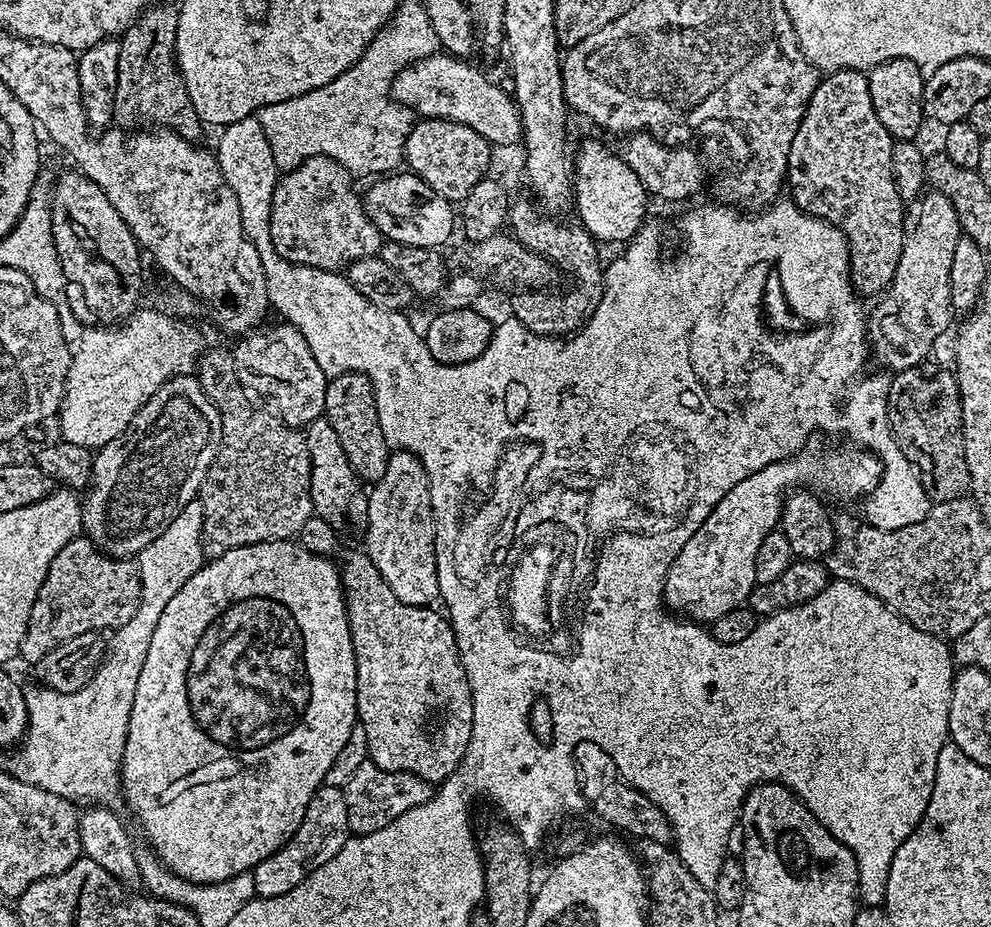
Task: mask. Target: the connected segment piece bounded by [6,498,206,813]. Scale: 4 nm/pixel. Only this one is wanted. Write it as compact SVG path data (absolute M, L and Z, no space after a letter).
M199 498L191 500L186 506L182 506L180 513L171 520L166 526L166 530L162 530L162 534L158 534L158 538L154 538L154 542L150 542L150 546L143 548L138 557L138 567L140 570L140 605L134 614L134 618L130 618L130 622L126 622L122 627L115 629L116 636L106 648L106 657L108 661L101 663L97 667L96 675L92 677L92 681L85 688L77 692L59 692L53 688L43 686L35 686L36 688L28 688L24 693L24 701L26 702L26 710L28 711L28 731L24 733L22 743L15 749L16 757L9 764L6 764L7 771L11 772L16 779L22 781L23 784L33 784L42 790L46 790L50 794L58 794L62 798L73 802L81 802L88 806L99 806L109 808L110 811L119 813L120 807L125 807L124 786L120 779L120 767L122 766L122 754L126 746L126 734L130 726L130 706L134 706L134 690L138 686L138 674L142 674L142 662L146 662L146 650L150 650L150 634L154 634L154 626L158 626L158 618L162 618L162 610L166 610L166 605L170 602L170 598L174 598L174 594L178 594L178 590L182 590L182 586L186 586L186 582L194 574L198 574L198 570L203 568L206 563L206 557L203 550L203 520L204 507Z

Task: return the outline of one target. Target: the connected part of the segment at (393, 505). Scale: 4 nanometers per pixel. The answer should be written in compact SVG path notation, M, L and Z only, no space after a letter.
M396 450L389 455L386 474L382 474L368 492L368 522L362 535L363 551L367 552L370 562L374 562L398 602L427 608L440 600L436 519L432 513L428 475L414 454Z

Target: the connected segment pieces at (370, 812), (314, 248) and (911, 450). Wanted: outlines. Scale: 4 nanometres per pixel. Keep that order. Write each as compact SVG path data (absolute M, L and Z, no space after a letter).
M369 759L364 760L358 770L354 770L354 778L350 778L343 790L348 831L352 834L382 830L382 826L394 822L398 814L406 814L406 810L422 806L422 802L426 802L434 794L433 785L418 778L413 772L387 772Z
M319 156L304 160L277 179L270 206L272 249L286 262L327 272L347 269L356 260L379 253L382 237L364 211L361 193L352 189L353 177L336 160Z
M907 368L905 372L897 372L891 377L886 397L886 415L892 435L904 451L917 461L928 460L932 476L936 479L927 481L928 495L935 503L941 504L967 497L970 492L970 470L966 466L962 438L960 388L951 371L938 373L936 380L922 373Z

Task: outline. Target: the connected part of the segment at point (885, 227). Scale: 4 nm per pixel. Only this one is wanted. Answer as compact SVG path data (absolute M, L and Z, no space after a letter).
M842 68L838 72L827 73L821 79L798 126L798 134L794 134L794 142L790 142L786 177L787 187L792 187L790 199L802 211L827 220L832 227L842 230L848 240L848 269L852 275L852 287L860 294L880 294L887 289L896 273L904 245L906 204L900 199L892 177L893 143L892 135L882 122L878 122L878 114L874 114L867 75L855 68Z

